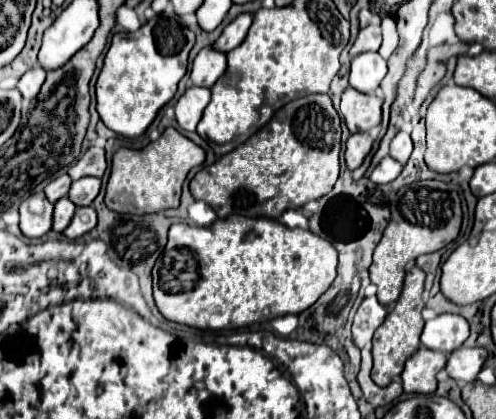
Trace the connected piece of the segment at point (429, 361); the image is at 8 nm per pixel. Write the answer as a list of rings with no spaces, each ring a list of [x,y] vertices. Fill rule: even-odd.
[[[419,347],[405,363],[401,373],[405,393],[433,393],[437,389],[435,375],[445,367],[447,357],[441,351],[431,351],[427,347]]]

